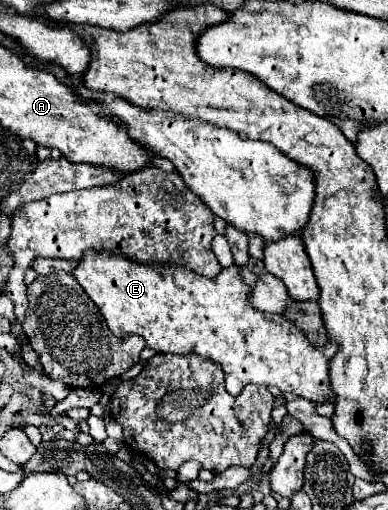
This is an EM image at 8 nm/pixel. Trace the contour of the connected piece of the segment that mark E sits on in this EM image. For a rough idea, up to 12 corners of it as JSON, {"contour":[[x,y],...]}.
{"contour":[[84,252],[114,336],[200,354],[246,384],[334,400],[338,352],[250,304],[238,266]]}

